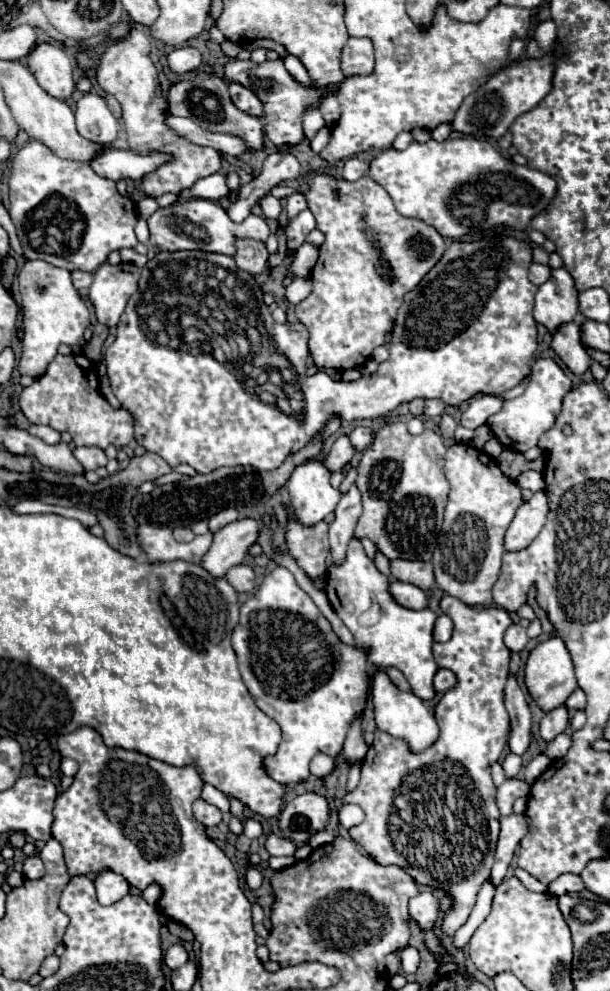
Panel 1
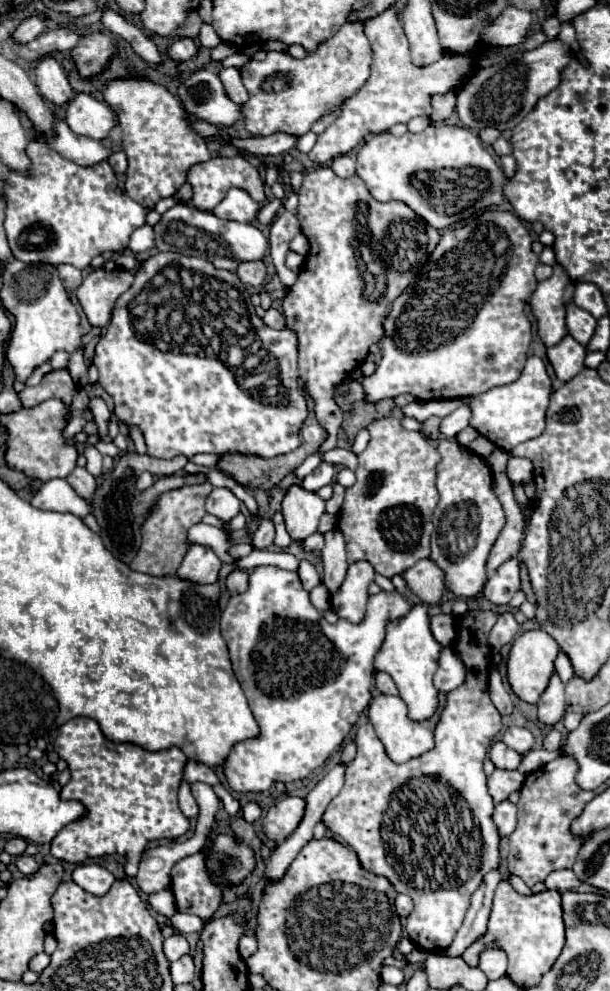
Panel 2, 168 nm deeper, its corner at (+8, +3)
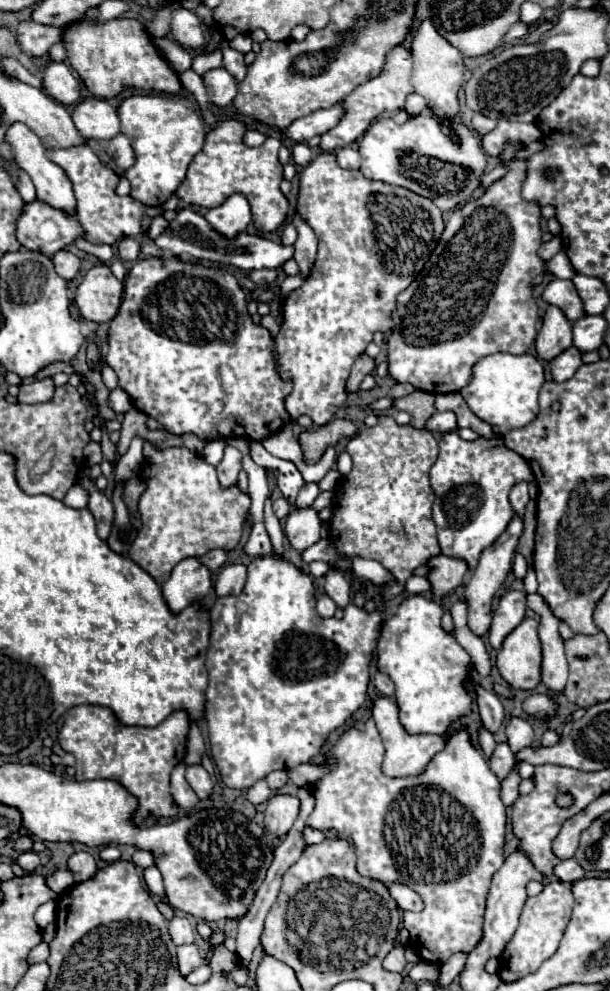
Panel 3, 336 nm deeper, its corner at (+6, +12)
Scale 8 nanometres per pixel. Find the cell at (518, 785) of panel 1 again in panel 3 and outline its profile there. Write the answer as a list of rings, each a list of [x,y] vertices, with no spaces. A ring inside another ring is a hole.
[[[507,742],[497,744],[497,748],[493,750],[493,754],[491,754],[491,758],[489,758],[489,766],[491,766],[491,770],[495,772],[495,776],[497,776],[499,780],[503,780],[503,778],[511,772],[513,764],[515,764],[515,756],[513,756],[509,744],[507,744]]]

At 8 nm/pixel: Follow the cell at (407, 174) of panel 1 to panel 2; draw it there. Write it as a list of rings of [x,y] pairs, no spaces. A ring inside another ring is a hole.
[[[429,125],[425,131],[421,131],[421,133],[405,133],[403,137],[395,137],[395,135],[391,135],[389,131],[387,133],[379,133],[379,135],[373,135],[363,147],[361,147],[361,151],[357,153],[357,175],[365,181],[365,185],[367,185],[367,189],[371,191],[371,195],[377,199],[377,201],[383,201],[383,203],[387,203],[387,201],[401,201],[401,203],[405,203],[405,205],[409,205],[421,219],[425,219],[431,227],[435,227],[435,229],[447,229],[447,227],[451,227],[451,225],[457,225],[457,223],[461,223],[461,221],[465,221],[465,219],[469,219],[469,217],[473,217],[475,213],[479,213],[479,211],[483,211],[483,209],[487,209],[487,207],[491,207],[491,205],[501,205],[501,203],[505,203],[505,185],[511,181],[507,175],[505,175],[505,171],[503,171],[503,167],[495,161],[495,157],[481,145],[481,139],[471,131],[471,129],[467,129],[467,127],[449,127],[449,125]]]

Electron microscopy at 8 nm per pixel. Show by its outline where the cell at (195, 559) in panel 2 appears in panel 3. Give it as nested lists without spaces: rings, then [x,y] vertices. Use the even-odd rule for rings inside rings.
[[[185,558],[181,560],[171,578],[161,586],[163,598],[173,614],[179,614],[191,604],[197,604],[211,588],[211,574],[199,562],[199,558]]]

